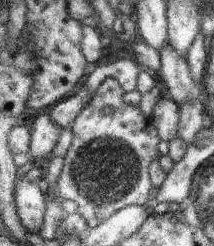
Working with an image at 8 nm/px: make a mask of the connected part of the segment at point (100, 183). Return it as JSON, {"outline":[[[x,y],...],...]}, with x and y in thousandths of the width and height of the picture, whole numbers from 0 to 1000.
{"outline":[[[547,321],[449,333],[439,390],[332,512],[336,581],[266,736],[290,825],[355,854],[421,927],[463,919],[598,837],[701,841],[729,780],[701,675],[748,626],[738,520],[650,435],[584,419],[584,370]]]}

